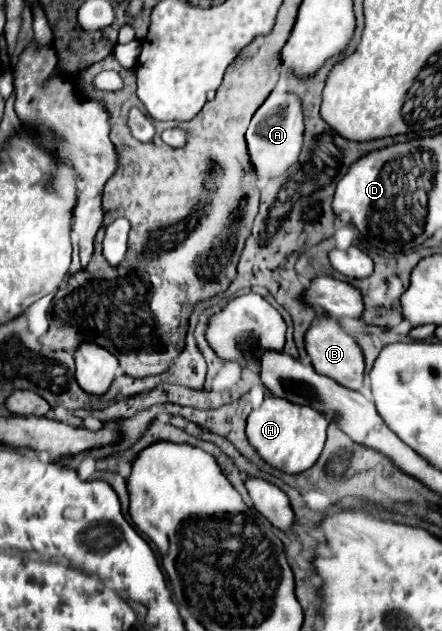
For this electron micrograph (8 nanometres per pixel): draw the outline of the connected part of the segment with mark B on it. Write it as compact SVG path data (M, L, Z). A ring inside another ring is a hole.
M320 315L304 333L304 345L306 351L312 359L314 369L320 375L328 375L334 381L338 381L340 385L348 387L348 389L360 389L362 381L364 381L364 357L360 347L356 345L356 341L338 325L338 321L334 321L328 315Z

